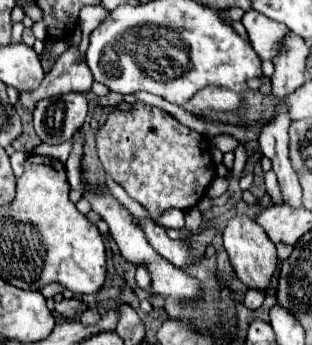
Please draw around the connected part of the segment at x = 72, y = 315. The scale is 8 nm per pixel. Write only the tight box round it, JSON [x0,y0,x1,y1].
[56,297,84,319]

